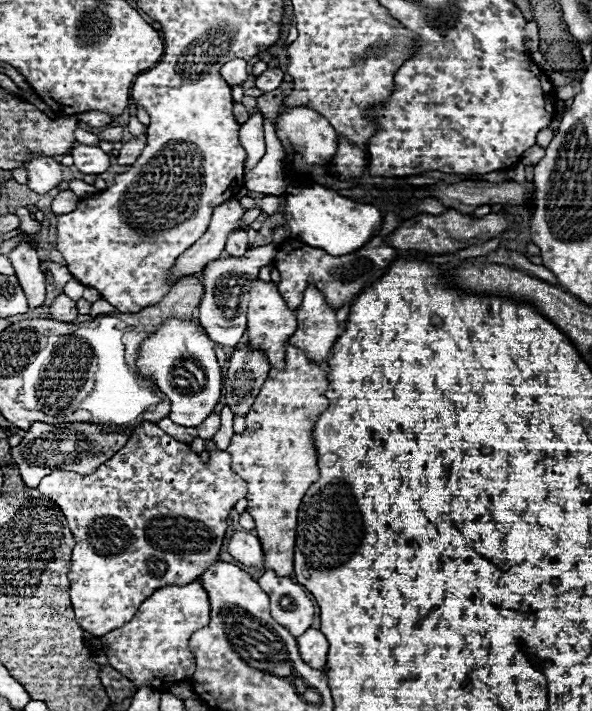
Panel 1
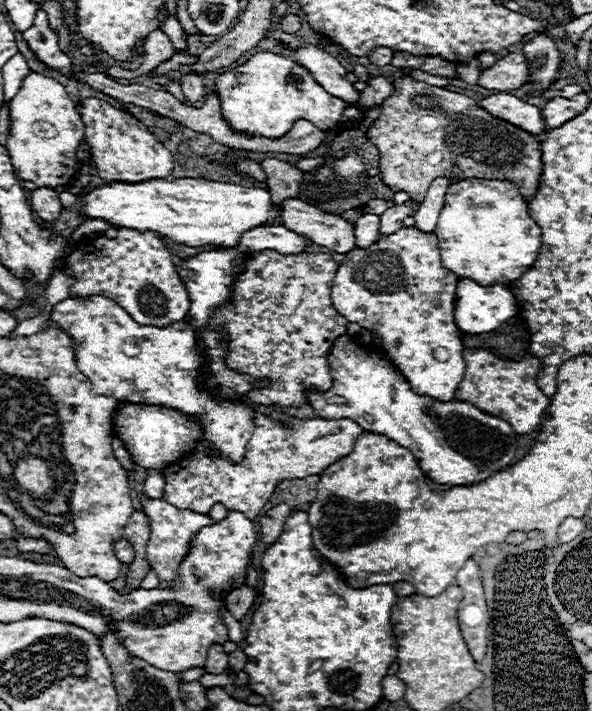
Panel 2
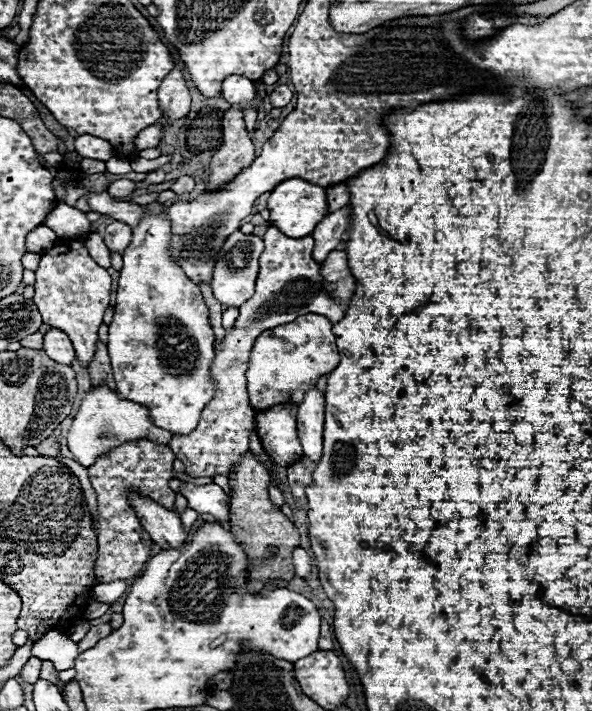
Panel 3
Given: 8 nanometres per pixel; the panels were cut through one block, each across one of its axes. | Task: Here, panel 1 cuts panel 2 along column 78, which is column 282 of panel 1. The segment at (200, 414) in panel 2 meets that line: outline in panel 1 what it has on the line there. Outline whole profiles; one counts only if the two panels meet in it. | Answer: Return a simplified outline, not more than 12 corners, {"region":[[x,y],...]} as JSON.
{"region":[[256,280],[248,304],[248,346],[270,368],[286,364],[296,312],[274,284]]}

